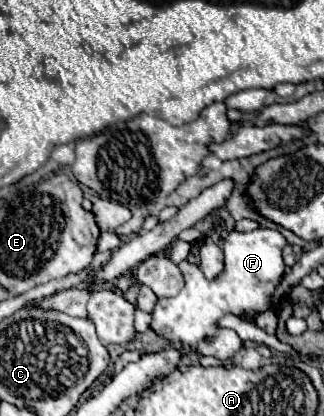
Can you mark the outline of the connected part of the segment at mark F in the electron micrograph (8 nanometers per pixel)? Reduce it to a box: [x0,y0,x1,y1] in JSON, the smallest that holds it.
[151,229,285,359]

